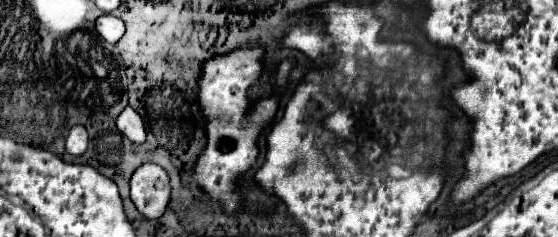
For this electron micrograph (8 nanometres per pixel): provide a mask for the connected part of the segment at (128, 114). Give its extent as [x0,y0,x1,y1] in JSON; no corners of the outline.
[117,106,145,144]

